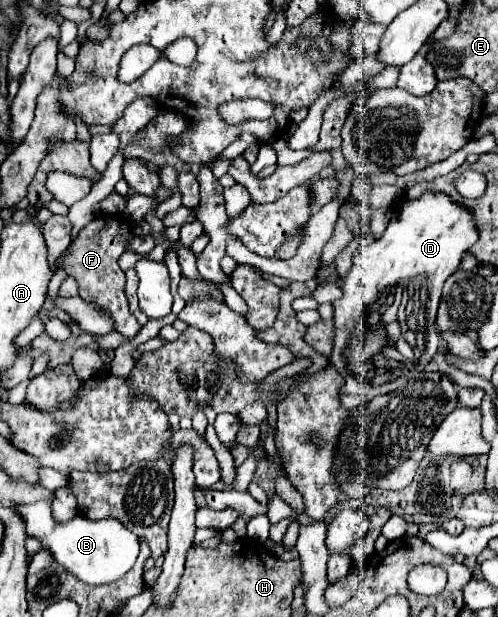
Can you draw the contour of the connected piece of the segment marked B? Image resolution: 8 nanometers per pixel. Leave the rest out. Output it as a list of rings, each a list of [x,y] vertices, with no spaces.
[[[36,501],[30,505],[18,505],[16,513],[26,523],[26,535],[40,541],[40,547],[50,551],[52,559],[76,575],[80,581],[88,585],[104,585],[120,579],[128,573],[138,557],[140,545],[138,537],[128,531],[116,519],[102,519],[90,521],[86,517],[76,515],[72,521],[58,523],[52,517],[52,503],[50,501]]]

